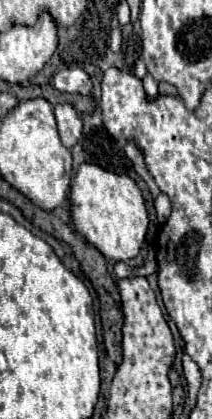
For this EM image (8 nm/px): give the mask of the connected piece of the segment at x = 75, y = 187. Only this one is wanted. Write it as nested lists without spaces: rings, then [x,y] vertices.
[[[81,163],[69,189],[69,213],[77,233],[109,261],[129,261],[145,243],[149,217],[143,195],[129,175],[105,171],[95,163]]]

